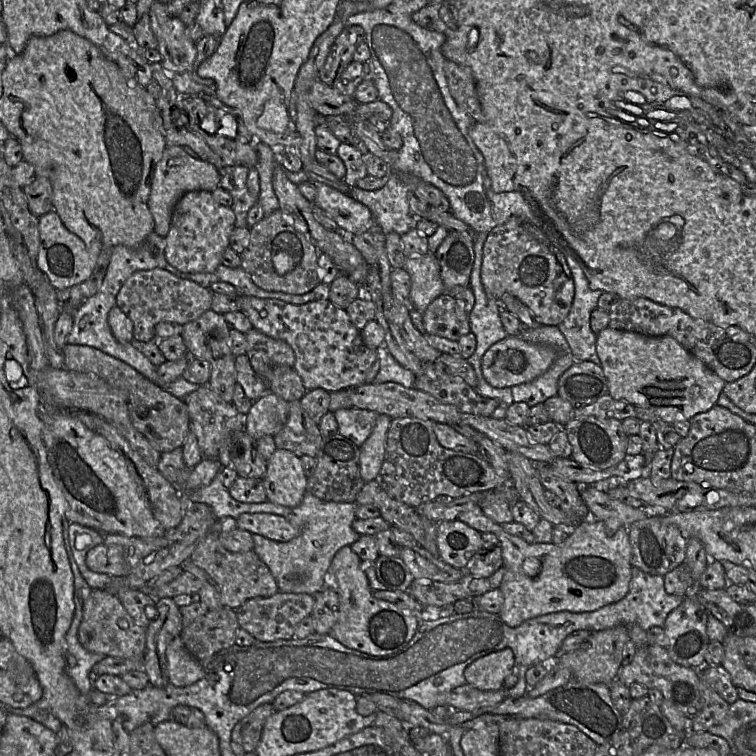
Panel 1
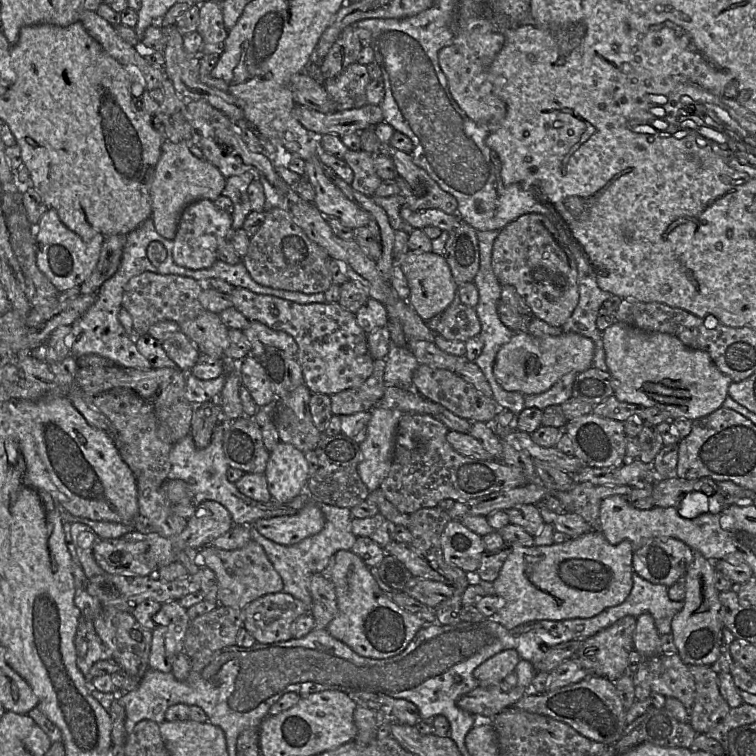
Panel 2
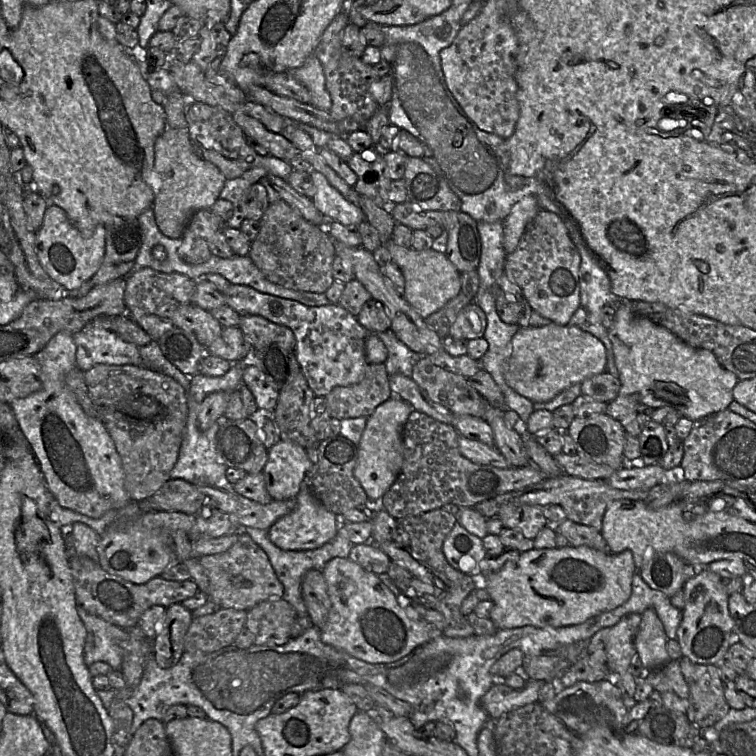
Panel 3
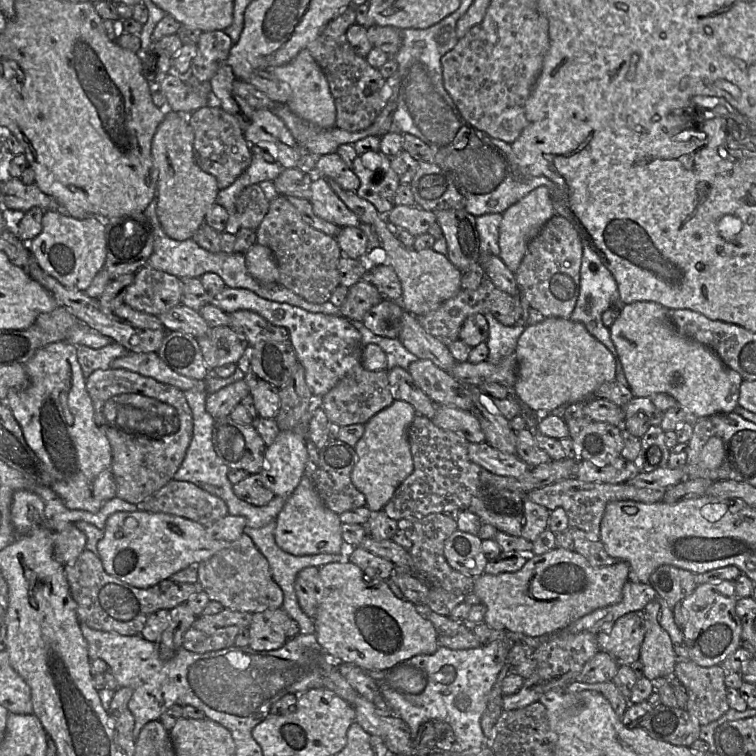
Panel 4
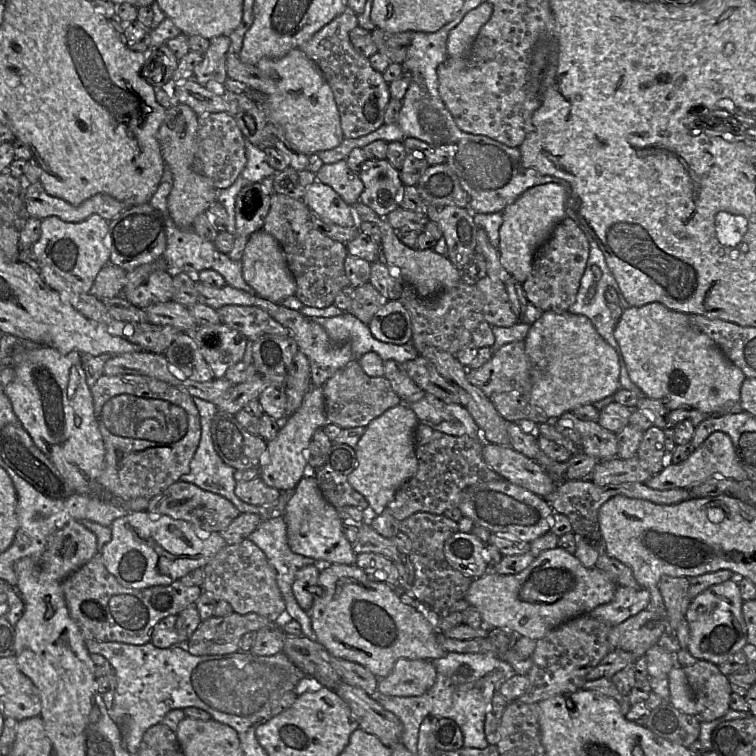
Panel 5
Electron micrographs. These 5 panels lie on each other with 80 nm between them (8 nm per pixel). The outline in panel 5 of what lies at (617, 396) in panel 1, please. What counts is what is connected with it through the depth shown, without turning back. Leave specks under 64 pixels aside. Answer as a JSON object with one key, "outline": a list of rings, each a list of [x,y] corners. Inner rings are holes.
{"outline":[[[659,302],[623,310],[613,335],[620,347],[631,381],[646,397],[661,401],[669,410],[683,406],[697,409],[707,415],[722,414],[741,399],[741,386],[746,379],[743,371],[734,365],[718,345],[691,324],[688,314],[671,310]]]}

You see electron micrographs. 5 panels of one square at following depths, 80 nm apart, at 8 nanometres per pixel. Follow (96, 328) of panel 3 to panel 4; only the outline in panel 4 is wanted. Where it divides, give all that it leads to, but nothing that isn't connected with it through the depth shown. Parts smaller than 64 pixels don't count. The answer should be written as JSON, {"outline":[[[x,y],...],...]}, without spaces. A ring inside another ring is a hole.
{"outline":[[[110,343],[102,348],[93,349],[88,346],[76,346],[78,362],[81,366],[85,378],[89,377],[95,370],[107,370],[111,363],[118,357],[125,356],[129,353],[120,344]]]}

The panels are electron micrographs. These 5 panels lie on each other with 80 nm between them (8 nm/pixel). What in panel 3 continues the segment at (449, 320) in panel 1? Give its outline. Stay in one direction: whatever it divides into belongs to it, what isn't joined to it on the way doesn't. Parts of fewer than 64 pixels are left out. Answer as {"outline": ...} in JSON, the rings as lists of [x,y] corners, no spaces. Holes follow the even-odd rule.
{"outline":[[[475,303],[465,306],[451,325],[449,336],[457,340],[470,341],[484,336],[487,319]]]}

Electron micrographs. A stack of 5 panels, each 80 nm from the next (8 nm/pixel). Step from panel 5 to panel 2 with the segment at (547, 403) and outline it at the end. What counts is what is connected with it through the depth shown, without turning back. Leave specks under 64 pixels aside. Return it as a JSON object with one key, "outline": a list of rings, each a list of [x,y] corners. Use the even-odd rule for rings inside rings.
{"outline":[[[516,332],[510,341],[497,353],[493,374],[500,386],[507,391],[524,395],[540,394],[550,389],[568,373],[580,373],[593,367],[594,342],[575,332],[562,332],[559,336],[532,336]]]}

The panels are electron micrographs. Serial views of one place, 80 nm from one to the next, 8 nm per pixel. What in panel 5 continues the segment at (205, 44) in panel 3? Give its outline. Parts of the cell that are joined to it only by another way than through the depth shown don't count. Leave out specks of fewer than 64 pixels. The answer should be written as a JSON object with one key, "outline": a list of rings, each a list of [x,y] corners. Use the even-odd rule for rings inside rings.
{"outline":[[[226,35],[211,39],[202,62],[194,68],[193,79],[206,88],[224,86],[228,78],[226,60],[230,46],[230,38]]]}

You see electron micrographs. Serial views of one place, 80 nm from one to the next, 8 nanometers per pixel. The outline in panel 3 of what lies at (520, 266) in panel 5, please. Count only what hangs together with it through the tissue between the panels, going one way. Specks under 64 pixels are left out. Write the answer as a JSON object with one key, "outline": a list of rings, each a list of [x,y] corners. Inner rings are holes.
{"outline":[[[528,195],[513,205],[503,220],[503,248],[506,254],[512,253],[518,246],[526,226],[541,210],[535,196]]]}

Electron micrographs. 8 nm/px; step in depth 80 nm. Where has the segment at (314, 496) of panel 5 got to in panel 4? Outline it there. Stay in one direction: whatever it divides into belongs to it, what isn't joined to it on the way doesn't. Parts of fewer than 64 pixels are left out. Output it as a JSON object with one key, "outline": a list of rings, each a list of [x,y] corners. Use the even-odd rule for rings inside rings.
{"outline":[[[309,475],[302,477],[297,488],[286,500],[276,518],[275,528],[275,541],[282,550],[295,556],[345,554],[340,517],[324,504]]]}

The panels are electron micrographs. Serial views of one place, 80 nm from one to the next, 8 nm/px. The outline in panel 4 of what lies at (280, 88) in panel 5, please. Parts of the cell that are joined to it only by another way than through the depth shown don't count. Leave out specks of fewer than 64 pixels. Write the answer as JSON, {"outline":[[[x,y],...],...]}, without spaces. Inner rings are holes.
{"outline":[[[305,48],[289,63],[270,67],[269,72],[291,88],[287,107],[302,120],[321,129],[334,128],[336,124],[336,106],[326,76],[311,53]]]}

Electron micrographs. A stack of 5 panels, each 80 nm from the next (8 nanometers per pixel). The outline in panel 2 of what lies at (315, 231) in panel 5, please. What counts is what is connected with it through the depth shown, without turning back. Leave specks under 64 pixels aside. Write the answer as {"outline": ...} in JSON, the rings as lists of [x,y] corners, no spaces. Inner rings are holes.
{"outline":[[[276,207],[265,212],[259,230],[250,237],[242,262],[250,276],[260,285],[304,294],[324,293],[331,285],[327,251],[312,241],[299,227],[287,208]]]}

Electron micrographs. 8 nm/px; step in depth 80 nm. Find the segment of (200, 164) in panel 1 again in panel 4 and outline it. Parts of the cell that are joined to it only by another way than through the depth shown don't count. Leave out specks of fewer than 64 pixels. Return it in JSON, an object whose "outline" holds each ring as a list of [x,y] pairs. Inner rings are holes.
{"outline":[[[165,110],[165,117],[152,139],[151,152],[158,170],[156,214],[166,235],[182,241],[192,238],[205,222],[205,216],[216,203],[219,192],[217,179],[196,162],[194,131],[188,114]]]}

